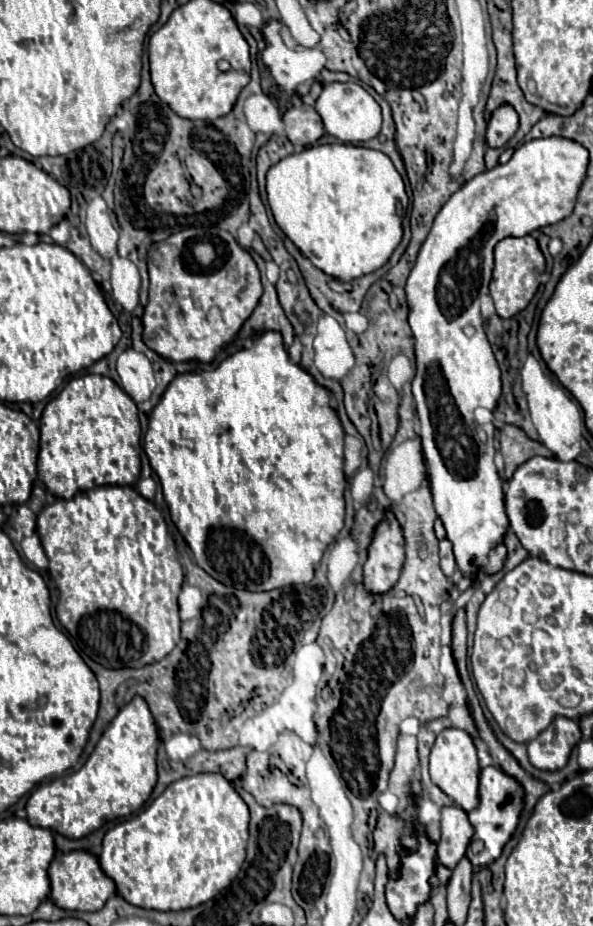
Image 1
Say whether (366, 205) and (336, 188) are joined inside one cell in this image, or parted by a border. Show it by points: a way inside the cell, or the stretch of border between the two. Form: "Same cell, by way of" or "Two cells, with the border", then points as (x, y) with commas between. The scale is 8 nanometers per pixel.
Same cell, by way of (353, 197)

